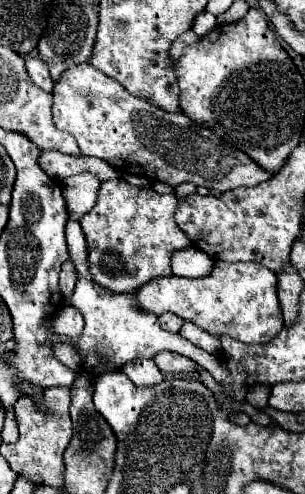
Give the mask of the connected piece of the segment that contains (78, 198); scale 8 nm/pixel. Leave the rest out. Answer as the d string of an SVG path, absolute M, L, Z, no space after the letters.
M81 172L71 176L69 180L63 180L63 194L73 220L79 222L83 214L87 214L95 206L99 184L99 178L89 172Z

